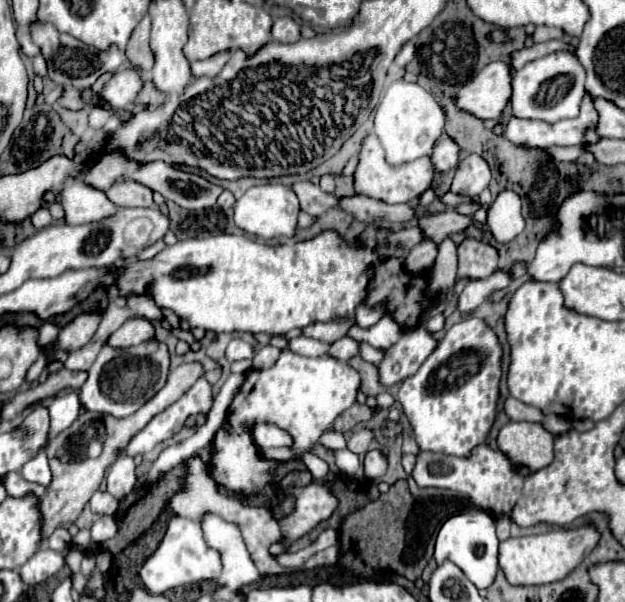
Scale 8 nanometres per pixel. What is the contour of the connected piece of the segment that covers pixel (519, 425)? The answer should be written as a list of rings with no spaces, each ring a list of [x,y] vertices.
[[[508,422],[498,434],[498,448],[514,462],[540,470],[554,458],[554,436],[538,422]]]

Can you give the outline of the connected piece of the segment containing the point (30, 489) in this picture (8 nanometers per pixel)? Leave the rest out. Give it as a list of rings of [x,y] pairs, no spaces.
[[[10,472],[8,476],[4,476],[4,484],[6,484],[6,490],[12,498],[26,498],[28,494],[34,494],[36,498],[40,498],[46,492],[46,488],[42,484],[28,482],[16,472]]]

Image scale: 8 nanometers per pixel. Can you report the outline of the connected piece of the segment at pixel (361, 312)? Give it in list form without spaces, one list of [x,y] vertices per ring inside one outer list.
[[[383,304],[374,308],[368,306],[360,306],[358,312],[355,312],[356,322],[361,328],[369,328],[376,324],[384,315],[386,310]]]

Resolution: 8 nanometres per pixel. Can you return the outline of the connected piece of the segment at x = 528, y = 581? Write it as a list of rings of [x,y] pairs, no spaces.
[[[592,528],[552,530],[538,536],[508,538],[500,542],[500,568],[512,586],[536,586],[550,584],[566,578],[588,556],[598,542],[598,532]]]

